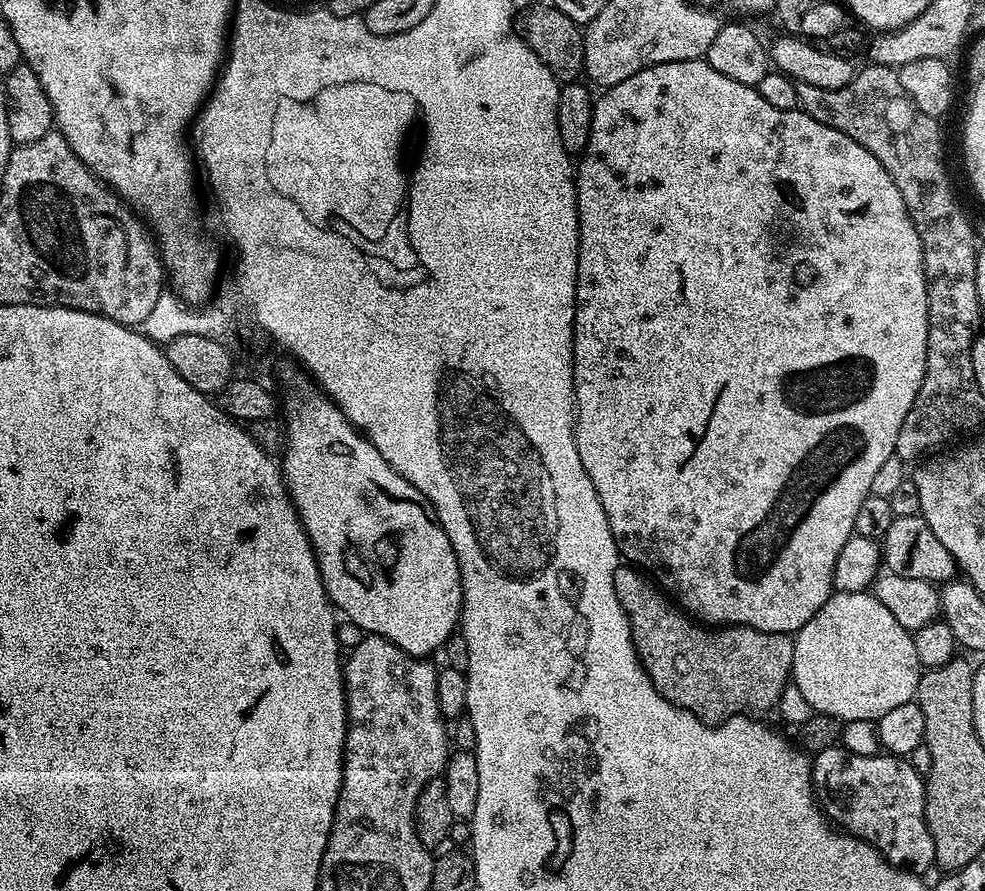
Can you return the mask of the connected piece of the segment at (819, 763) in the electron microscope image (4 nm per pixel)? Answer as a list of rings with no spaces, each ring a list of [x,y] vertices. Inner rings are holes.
[[[837,746],[815,753],[812,760],[812,787],[816,802],[825,817],[837,829],[874,846],[895,868],[905,868],[907,872],[917,874],[924,874],[924,871],[928,867],[931,869],[936,862],[934,838],[930,838],[930,830],[924,817],[924,782],[925,777],[916,773],[911,759],[891,754],[863,756],[850,754],[843,746]]]

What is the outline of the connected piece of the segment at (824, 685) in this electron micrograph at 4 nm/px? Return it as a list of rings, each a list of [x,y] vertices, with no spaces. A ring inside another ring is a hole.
[[[833,591],[828,601],[795,633],[794,662],[790,673],[794,684],[802,692],[816,714],[833,716],[838,721],[880,720],[882,714],[902,706],[902,702],[915,700],[922,669],[918,653],[914,650],[912,633],[898,626],[894,614],[878,602],[871,591],[837,592]]]

